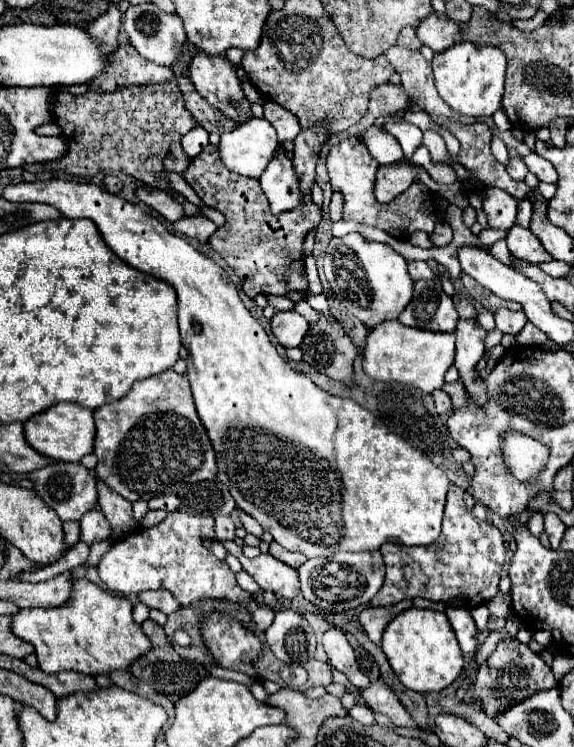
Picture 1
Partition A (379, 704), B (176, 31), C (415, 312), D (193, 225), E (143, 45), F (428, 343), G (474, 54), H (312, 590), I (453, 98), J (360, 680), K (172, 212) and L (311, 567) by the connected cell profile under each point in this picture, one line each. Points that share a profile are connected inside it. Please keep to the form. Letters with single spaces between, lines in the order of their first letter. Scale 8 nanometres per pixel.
A
B E
C
D
F
G I
H L
J
K

